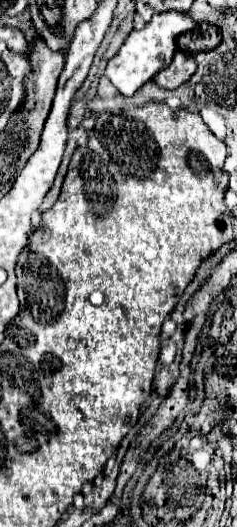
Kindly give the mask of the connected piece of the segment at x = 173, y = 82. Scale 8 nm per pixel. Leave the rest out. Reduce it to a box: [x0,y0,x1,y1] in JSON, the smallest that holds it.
[154,49,196,89]

